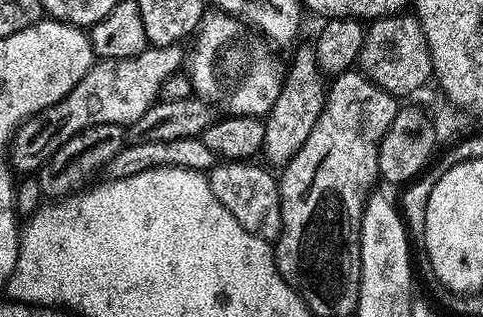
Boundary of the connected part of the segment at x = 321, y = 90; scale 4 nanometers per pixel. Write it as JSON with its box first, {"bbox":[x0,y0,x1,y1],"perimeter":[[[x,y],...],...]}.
{"bbox":[260,44,327,170],"perimeter":[[[300,44],[296,45],[297,53],[294,54],[289,69],[284,69],[279,98],[275,98],[271,110],[264,117],[265,129],[260,155],[265,156],[264,163],[273,170],[284,169],[291,158],[303,150],[303,142],[307,142],[307,134],[315,130],[315,122],[325,105],[327,80],[317,66],[313,44]]]}

